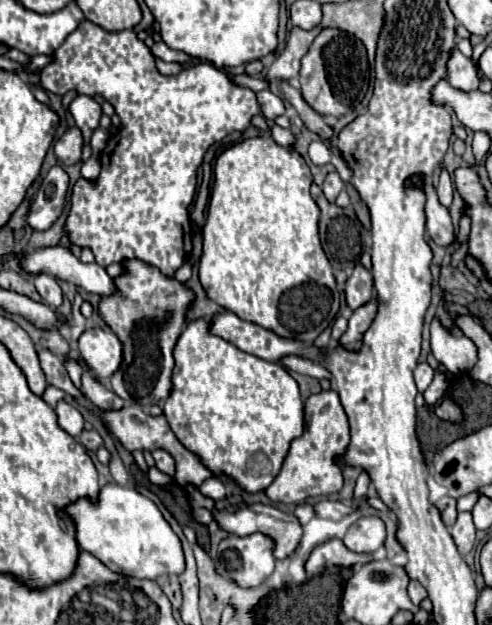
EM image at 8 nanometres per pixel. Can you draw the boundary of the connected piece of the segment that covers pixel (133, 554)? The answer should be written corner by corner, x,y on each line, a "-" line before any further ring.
112,482
100,488
100,498
96,504
78,500
70,504
66,512
76,522
78,546
102,560
112,572
152,582
160,576
178,576
184,572
186,564
180,538
164,520
158,506
140,492

